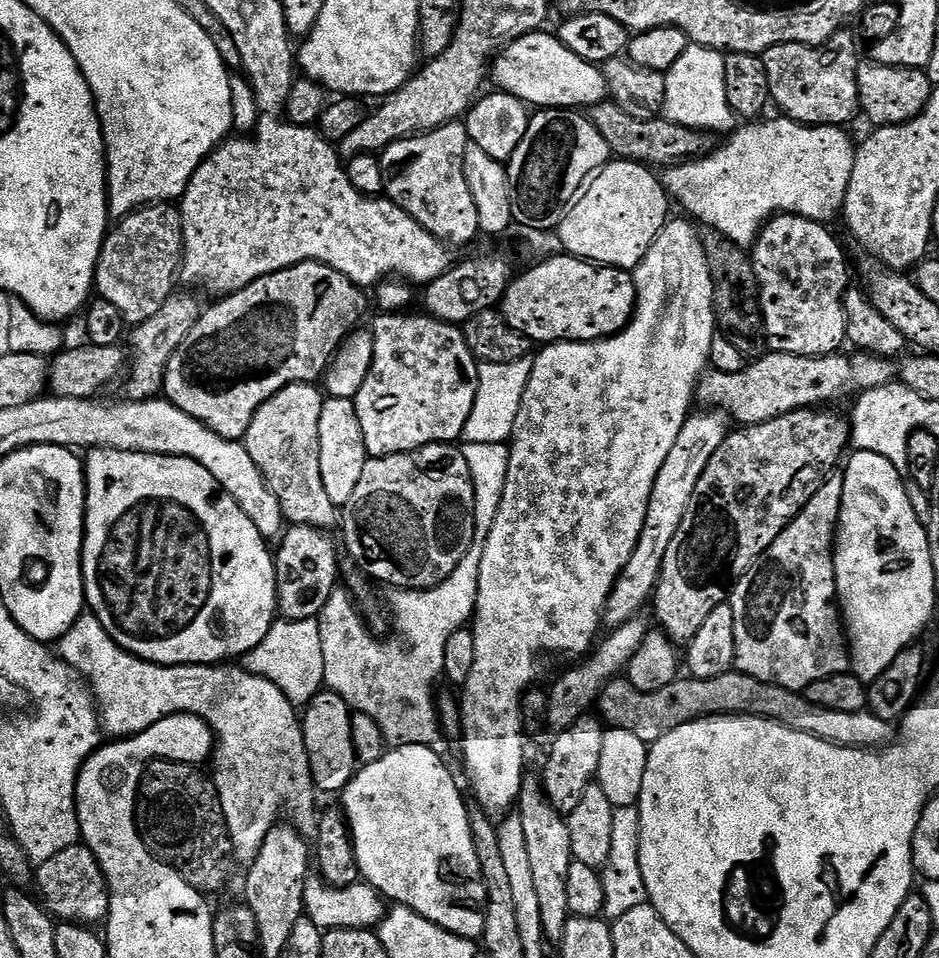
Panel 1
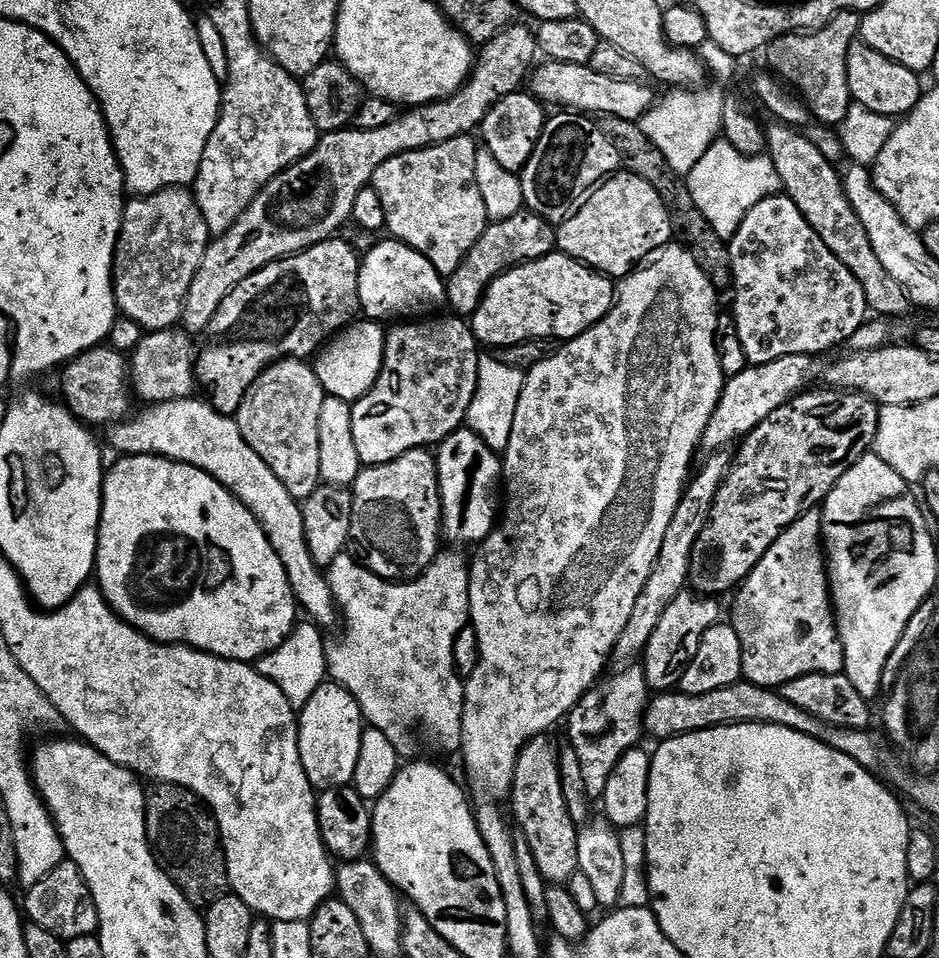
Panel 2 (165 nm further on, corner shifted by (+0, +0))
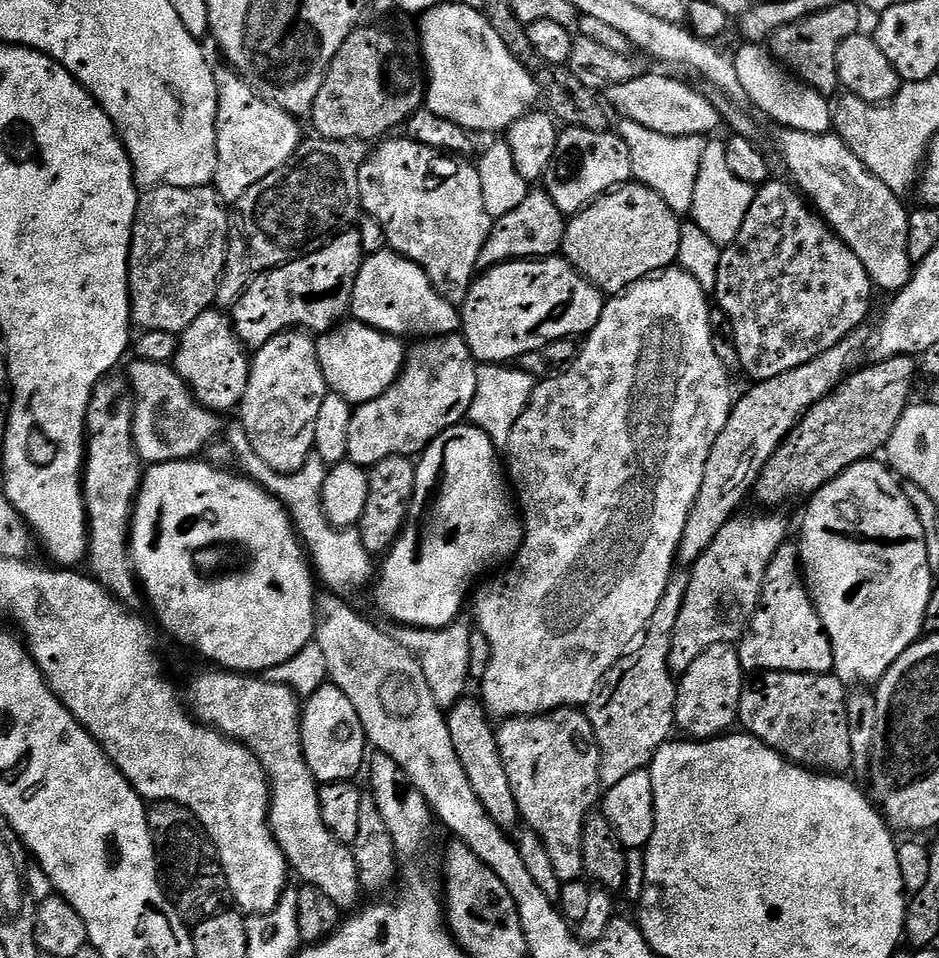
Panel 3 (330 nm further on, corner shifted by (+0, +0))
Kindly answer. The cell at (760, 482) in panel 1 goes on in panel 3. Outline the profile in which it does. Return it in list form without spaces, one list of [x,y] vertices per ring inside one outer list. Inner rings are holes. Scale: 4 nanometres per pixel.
[[[895,356],[869,365],[869,368],[864,368],[861,372],[853,371],[845,376],[800,419],[800,423],[789,432],[770,462],[766,462],[766,466],[760,471],[754,489],[754,500],[756,496],[760,504],[788,504],[799,496],[811,498],[822,486],[826,486],[834,477],[841,476],[850,466],[875,457],[879,448],[880,451],[887,449],[890,434],[894,434],[894,426],[898,426],[902,414],[913,399],[912,383],[916,380],[916,370],[918,374],[918,364],[913,357]]]

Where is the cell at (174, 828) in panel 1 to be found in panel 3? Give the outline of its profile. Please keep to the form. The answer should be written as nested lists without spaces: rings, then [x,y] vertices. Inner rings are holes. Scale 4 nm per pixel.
[[[158,800],[148,808],[148,829],[152,835],[152,845],[156,847],[158,871],[167,891],[168,899],[176,908],[176,913],[184,919],[185,924],[195,926],[206,918],[216,915],[225,907],[224,896],[229,895],[228,883],[224,867],[220,861],[218,850],[210,838],[210,834],[202,826],[202,822],[186,806],[173,800]]]

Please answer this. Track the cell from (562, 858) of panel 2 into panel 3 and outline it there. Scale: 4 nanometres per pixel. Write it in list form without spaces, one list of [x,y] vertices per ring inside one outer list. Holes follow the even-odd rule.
[[[576,706],[555,708],[543,716],[514,716],[501,724],[496,741],[521,821],[542,838],[560,881],[579,881],[585,875],[582,826],[602,796],[600,751],[587,711]]]

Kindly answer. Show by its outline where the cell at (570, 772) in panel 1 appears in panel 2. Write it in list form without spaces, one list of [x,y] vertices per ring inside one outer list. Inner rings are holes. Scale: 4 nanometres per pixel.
[[[621,667],[621,672],[601,679],[566,717],[567,743],[574,754],[578,754],[578,762],[582,762],[582,782],[586,782],[586,794],[593,802],[603,797],[606,782],[610,782],[610,774],[614,774],[614,766],[618,766],[626,753],[641,743],[640,736],[645,735],[644,712],[648,708],[650,689],[643,667],[632,667]]]

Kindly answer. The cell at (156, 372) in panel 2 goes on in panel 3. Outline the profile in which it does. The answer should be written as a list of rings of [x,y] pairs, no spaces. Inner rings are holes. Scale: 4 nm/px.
[[[209,310],[198,314],[198,318],[194,318],[194,322],[190,322],[190,326],[186,326],[186,330],[179,333],[174,367],[182,382],[186,382],[186,386],[201,406],[211,412],[225,414],[224,412],[235,413],[239,409],[242,398],[246,394],[246,386],[250,382],[252,362],[249,349],[245,348],[238,338],[236,327],[231,319],[223,311]]]

